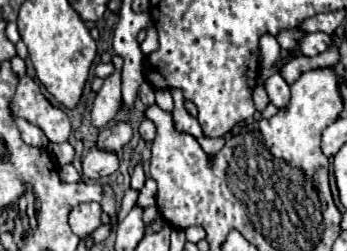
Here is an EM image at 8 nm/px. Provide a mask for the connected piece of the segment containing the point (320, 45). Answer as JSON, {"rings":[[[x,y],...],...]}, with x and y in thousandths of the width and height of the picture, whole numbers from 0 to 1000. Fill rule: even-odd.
{"rings":[[[885,131],[862,163],[862,203],[885,227],[908,227],[908,219],[942,203],[948,179],[954,179],[954,147],[942,131]]]}

